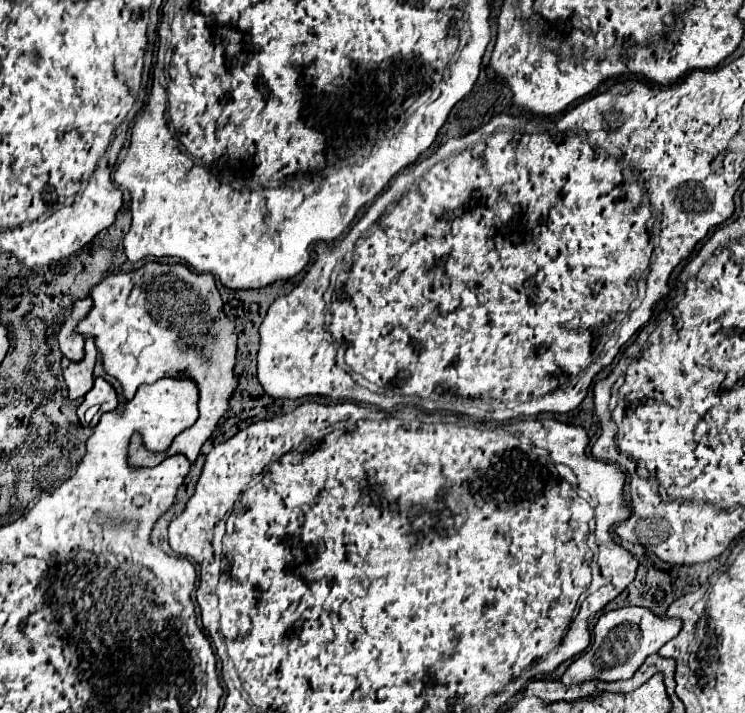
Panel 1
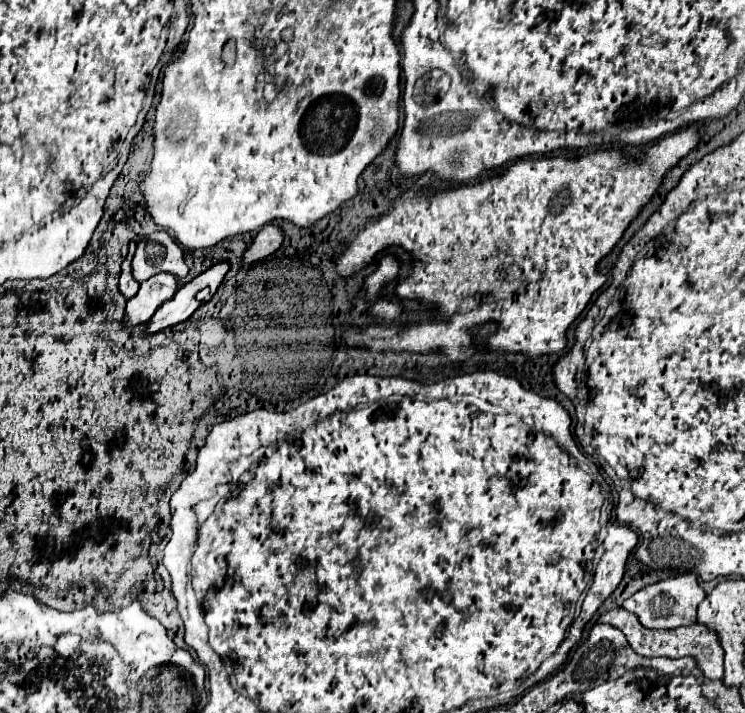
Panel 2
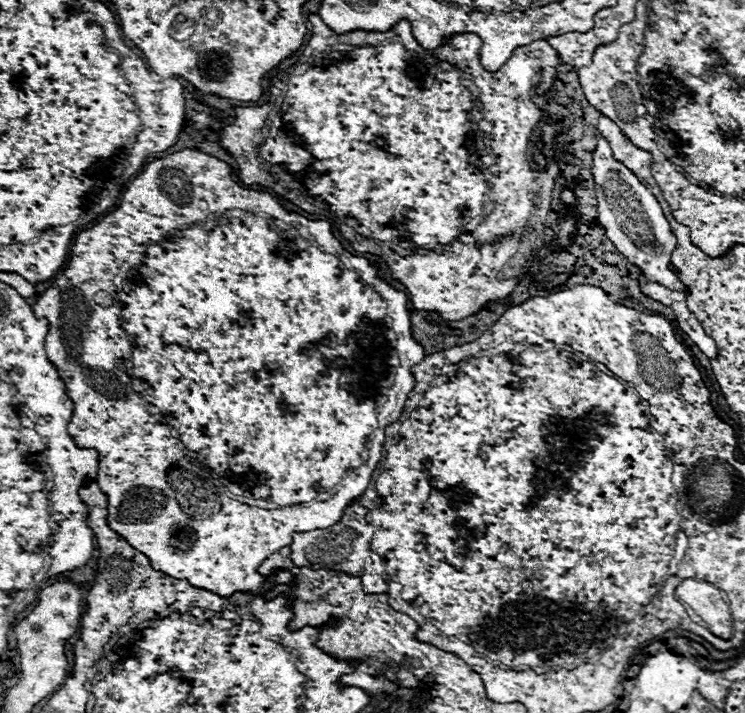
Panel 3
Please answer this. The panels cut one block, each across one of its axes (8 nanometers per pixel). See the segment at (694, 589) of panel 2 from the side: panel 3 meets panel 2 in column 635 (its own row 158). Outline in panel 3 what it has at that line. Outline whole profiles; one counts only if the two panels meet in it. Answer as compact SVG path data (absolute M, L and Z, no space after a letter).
M600 138L598 140L598 146L596 146L596 152L594 152L594 166L592 166L592 176L594 176L594 182L596 182L596 200L598 200L598 222L604 226L606 230L606 236L608 240L624 254L624 258L638 266L644 274L644 278L648 282L658 282L660 286L666 286L670 290L684 290L688 292L688 286L684 286L678 276L670 270L670 262L672 262L672 252L676 248L676 236L668 224L668 220L664 218L664 212L658 204L658 200L650 194L650 190L638 180L638 176L634 176L626 166L622 166L620 162L614 160L612 156L612 148L610 144Z

